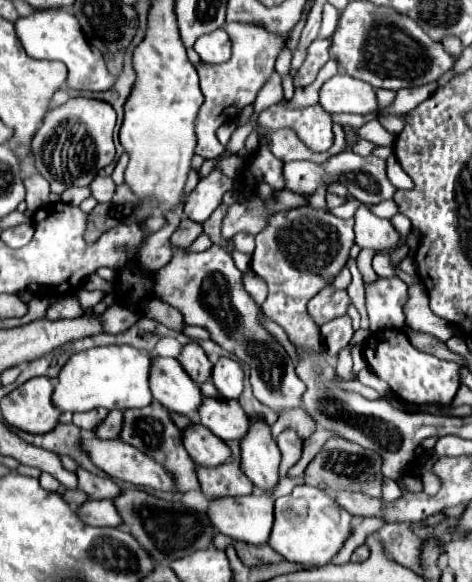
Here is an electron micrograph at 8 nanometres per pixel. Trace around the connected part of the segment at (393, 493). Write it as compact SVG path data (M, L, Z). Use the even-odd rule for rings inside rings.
M384 477L382 494L385 502L393 502L402 496L402 491L395 481Z

